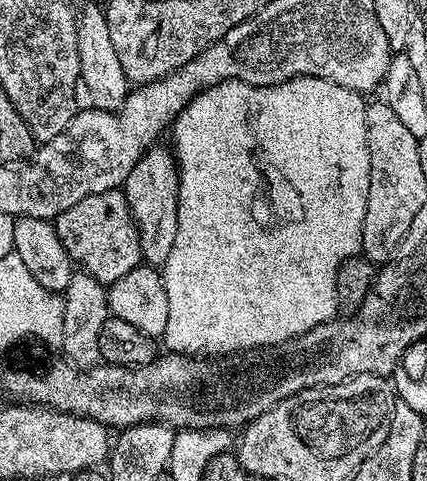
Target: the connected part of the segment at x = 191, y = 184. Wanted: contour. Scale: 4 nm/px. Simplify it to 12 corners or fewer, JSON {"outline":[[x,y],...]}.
{"outline":[[220,82],[173,119],[166,351],[338,313],[360,93]]}

